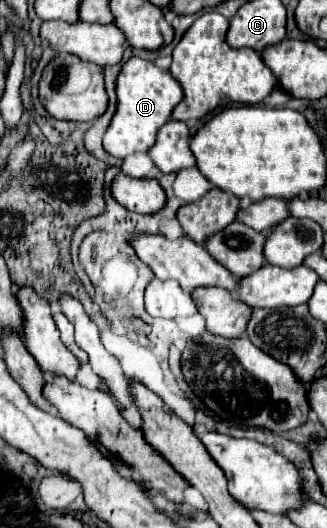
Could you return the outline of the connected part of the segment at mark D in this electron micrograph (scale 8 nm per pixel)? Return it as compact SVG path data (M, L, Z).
M130 58L122 66L116 92L118 108L110 128L104 134L104 150L114 158L124 160L128 154L148 152L156 144L158 130L172 118L172 110L178 106L184 92L180 82L176 82L170 72L160 70L154 62L142 58Z

